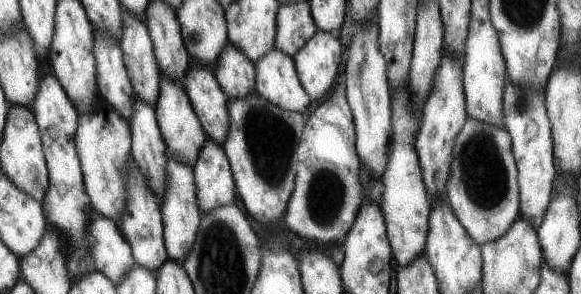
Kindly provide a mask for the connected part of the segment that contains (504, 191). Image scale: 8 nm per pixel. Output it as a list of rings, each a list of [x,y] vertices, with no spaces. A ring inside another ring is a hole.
[[[465,119],[451,145],[445,197],[462,229],[477,245],[495,241],[511,227],[519,215],[519,186],[511,139],[504,128]]]

